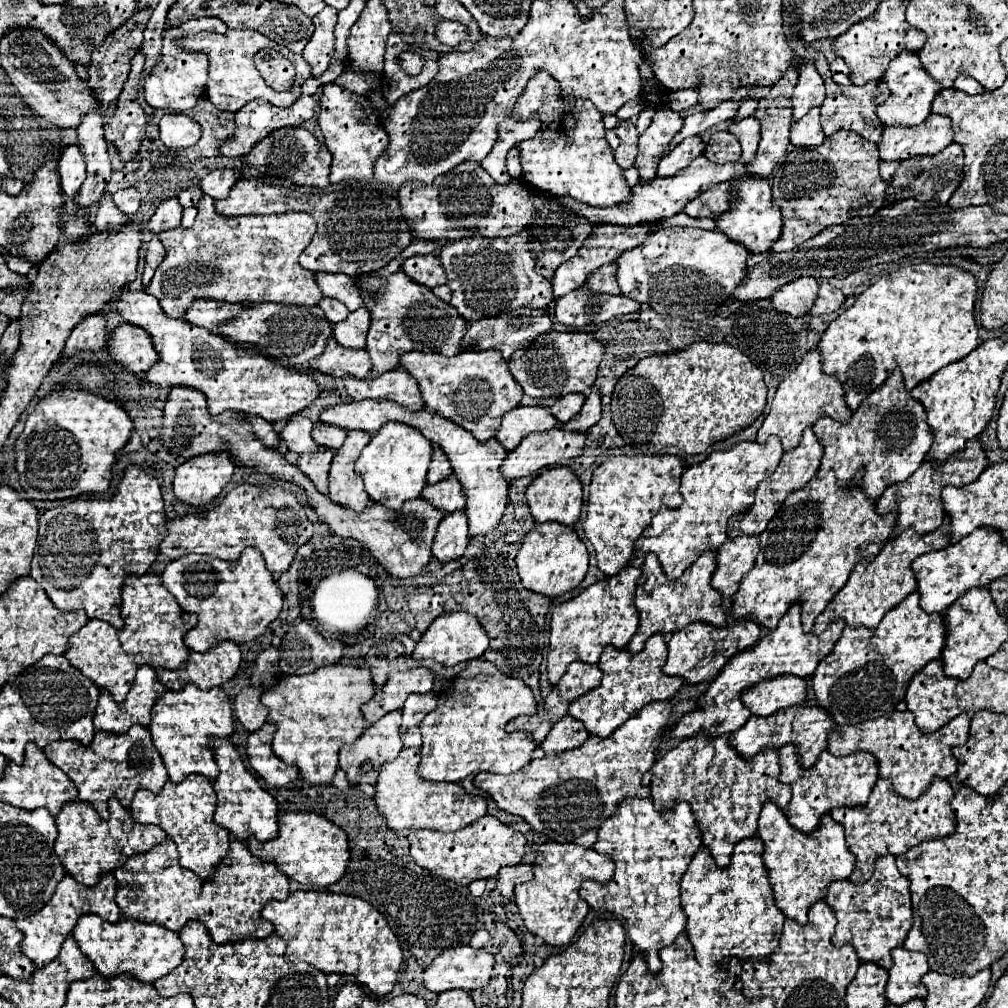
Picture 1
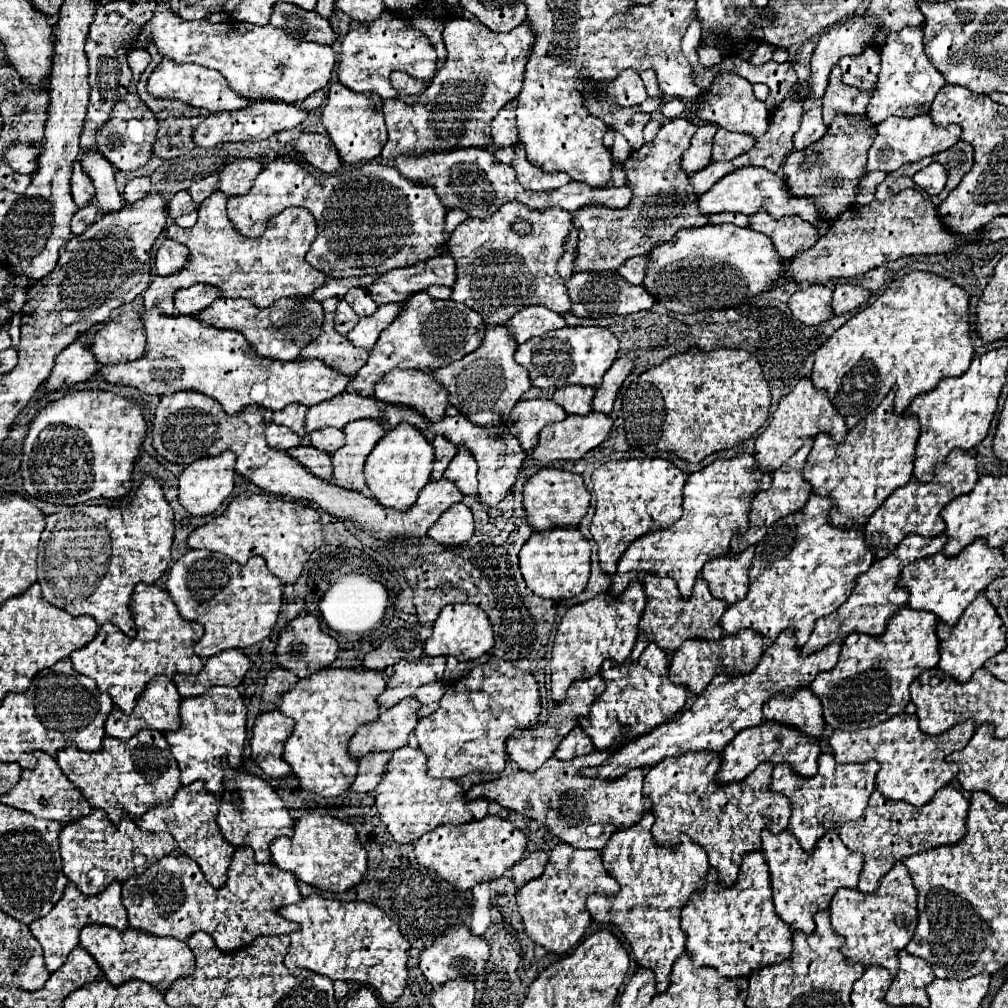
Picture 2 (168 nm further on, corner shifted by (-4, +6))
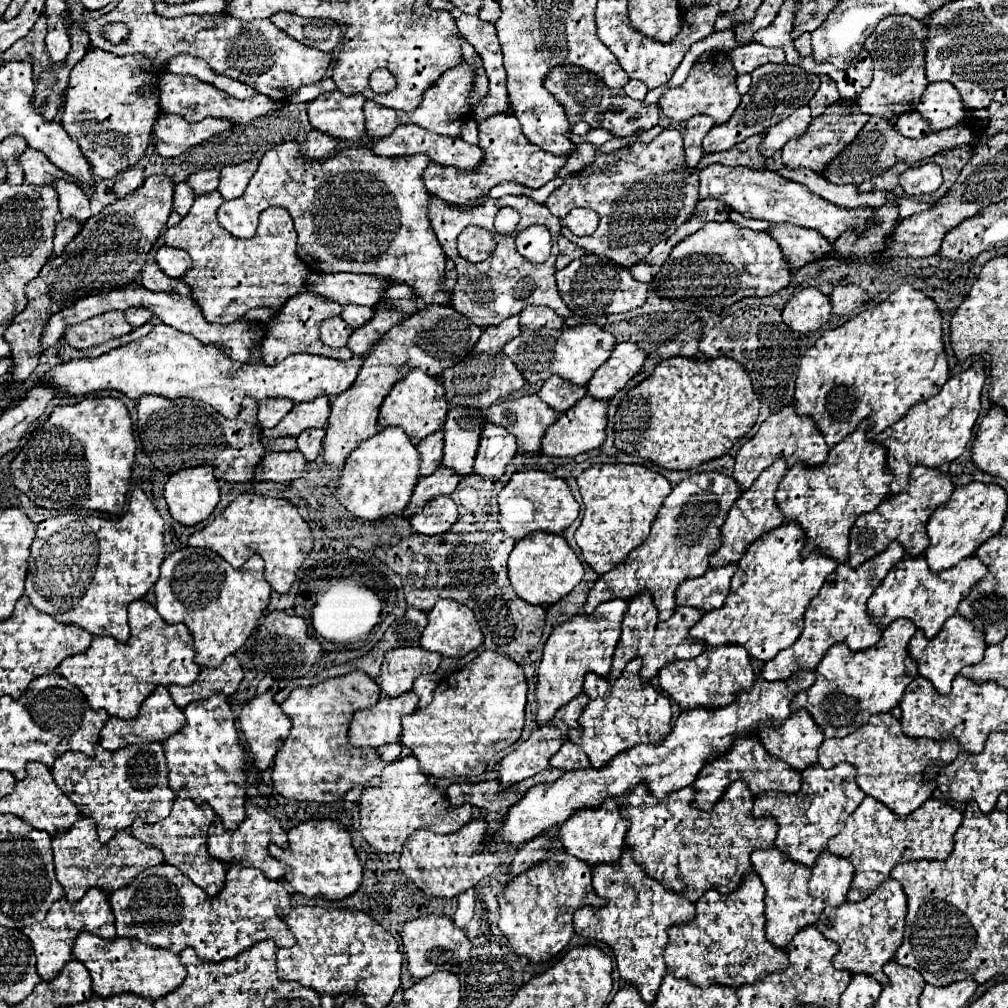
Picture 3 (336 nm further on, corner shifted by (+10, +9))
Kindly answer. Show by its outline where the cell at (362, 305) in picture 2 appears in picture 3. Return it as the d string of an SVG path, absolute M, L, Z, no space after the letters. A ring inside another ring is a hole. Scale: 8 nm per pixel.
M346 303L346 305L342 305L340 317L342 317L350 327L356 327L356 325L364 325L364 321L368 321L368 317L372 317L372 313L374 313L372 307Z

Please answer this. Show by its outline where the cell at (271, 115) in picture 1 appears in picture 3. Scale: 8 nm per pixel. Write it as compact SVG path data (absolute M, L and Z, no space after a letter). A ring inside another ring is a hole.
M162 113L154 123L154 147L164 157L176 157L188 147L194 147L212 135L232 129L234 125L236 123L232 119L206 117L204 121L190 123L182 115Z

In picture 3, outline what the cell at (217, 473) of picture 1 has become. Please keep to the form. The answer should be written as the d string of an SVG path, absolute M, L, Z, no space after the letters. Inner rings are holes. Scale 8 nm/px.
M212 465L180 469L164 485L170 515L182 525L204 521L220 501L218 479Z

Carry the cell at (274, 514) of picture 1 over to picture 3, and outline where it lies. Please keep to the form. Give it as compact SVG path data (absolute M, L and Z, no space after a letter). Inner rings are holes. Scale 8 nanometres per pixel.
M254 493L238 495L212 523L188 537L190 547L208 547L216 551L220 557L224 557L232 567L240 567L252 553L262 555L266 563L266 581L278 593L286 593L294 583L296 569L312 551L312 541L314 539L310 527L290 501Z

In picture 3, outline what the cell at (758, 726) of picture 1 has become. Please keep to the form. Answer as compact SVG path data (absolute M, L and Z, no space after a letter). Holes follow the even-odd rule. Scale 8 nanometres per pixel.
M736 737L726 753L712 757L708 761L708 765L704 765L704 769L698 773L698 777L694 781L694 789L696 789L696 803L694 805L702 811L712 809L712 805L722 797L724 789L736 779L746 781L752 795L758 795L758 793L764 793L764 791L796 793L800 789L800 783L802 783L800 773L796 773L796 769L786 765L782 759L772 757L764 749L764 745L758 737Z

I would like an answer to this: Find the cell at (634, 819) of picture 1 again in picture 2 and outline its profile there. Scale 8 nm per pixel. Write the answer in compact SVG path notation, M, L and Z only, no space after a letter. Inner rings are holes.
M646 812L638 824L628 830L618 830L608 840L602 850L602 860L606 872L620 884L620 892L614 896L588 896L588 910L594 922L614 924L624 934L636 962L654 972L656 990L662 994L668 990L672 966L686 944L686 934L680 928L680 908L702 888L710 864L706 852L698 844L686 840L684 834L680 836L678 848L656 846L650 834L652 824L654 816Z

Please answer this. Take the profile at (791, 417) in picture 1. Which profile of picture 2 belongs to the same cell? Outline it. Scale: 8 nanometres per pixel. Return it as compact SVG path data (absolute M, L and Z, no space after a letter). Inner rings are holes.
M804 378L796 384L796 388L788 396L782 398L782 402L778 404L778 410L774 412L774 418L770 420L770 426L756 438L752 456L756 458L756 464L762 470L774 472L804 444L806 438L816 438L820 432L826 432L840 444L842 438L846 438L848 428L844 424L844 418L830 404L826 392L816 390L810 378Z

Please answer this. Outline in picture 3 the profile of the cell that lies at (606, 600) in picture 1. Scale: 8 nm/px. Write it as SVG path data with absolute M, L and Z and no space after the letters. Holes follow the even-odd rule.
M612 599L608 603L602 603L594 613L572 615L568 621L552 629L544 645L542 661L538 667L538 681L536 681L536 695L538 695L536 715L540 725L550 721L556 709L566 705L574 695L582 691L584 675L588 671L594 671L600 677L606 677L610 673L612 655L620 639L620 625L626 611L628 611L626 599Z

